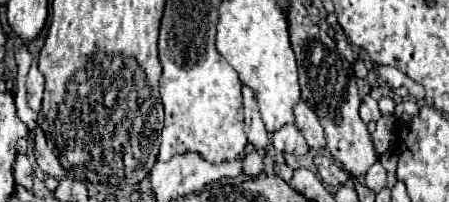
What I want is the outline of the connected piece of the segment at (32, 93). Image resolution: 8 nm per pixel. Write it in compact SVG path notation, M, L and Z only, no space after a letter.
M33 62L31 70L29 70L29 76L27 76L27 96L29 96L29 106L35 112L39 112L39 108L41 108L43 86L45 86L45 76L39 72L37 64Z

